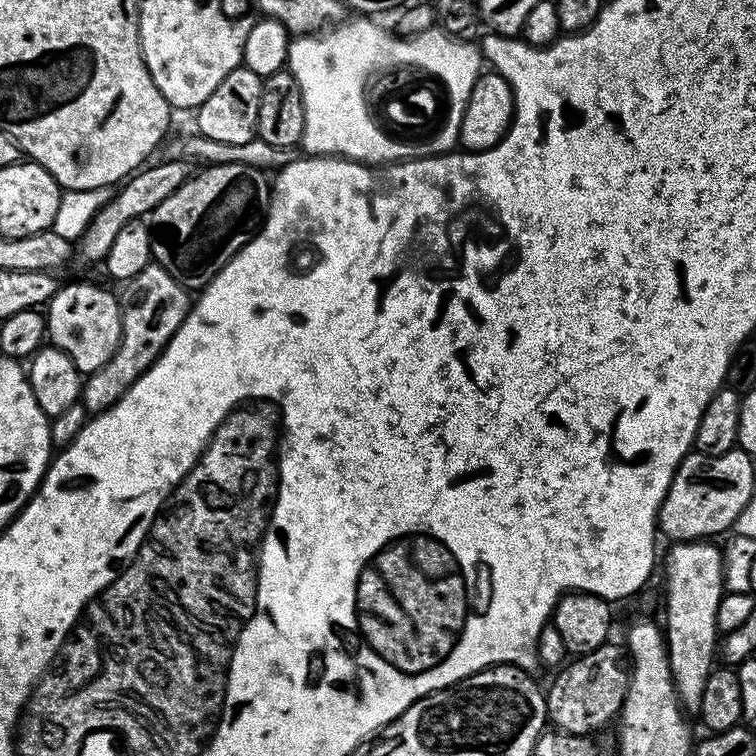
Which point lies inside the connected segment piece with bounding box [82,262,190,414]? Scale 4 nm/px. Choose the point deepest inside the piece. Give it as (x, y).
(153, 306)

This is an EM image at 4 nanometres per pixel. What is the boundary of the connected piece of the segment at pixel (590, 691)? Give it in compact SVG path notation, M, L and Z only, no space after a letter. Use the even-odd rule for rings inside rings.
M609 642L585 656L577 656L555 673L556 681L546 688L548 720L559 731L574 735L595 733L595 728L617 719L628 693L630 660L625 649Z

